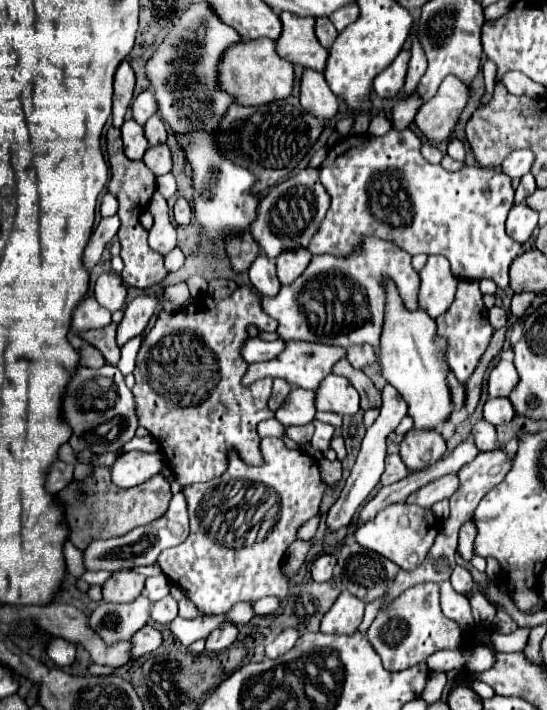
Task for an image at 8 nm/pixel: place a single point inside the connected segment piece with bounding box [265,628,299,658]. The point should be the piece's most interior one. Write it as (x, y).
(286, 640)

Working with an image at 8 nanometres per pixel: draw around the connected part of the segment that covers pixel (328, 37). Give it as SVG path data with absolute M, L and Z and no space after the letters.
M319 16L319 18L315 20L315 34L317 34L317 40L321 42L323 48L331 48L331 44L333 44L335 38L337 38L335 26L333 26L325 16Z

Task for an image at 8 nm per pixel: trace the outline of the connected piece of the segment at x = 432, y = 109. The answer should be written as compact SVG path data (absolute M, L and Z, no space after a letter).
M447 76L437 94L419 108L415 116L417 130L433 144L449 142L467 100L469 88L459 78Z

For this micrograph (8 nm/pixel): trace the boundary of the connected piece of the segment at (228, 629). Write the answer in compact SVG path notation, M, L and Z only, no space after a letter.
M223 624L223 626L215 628L215 630L207 636L205 650L209 650L209 652L225 650L225 648L229 648L229 646L235 642L237 634L239 634L239 630L237 630L235 626L231 626L231 624Z

